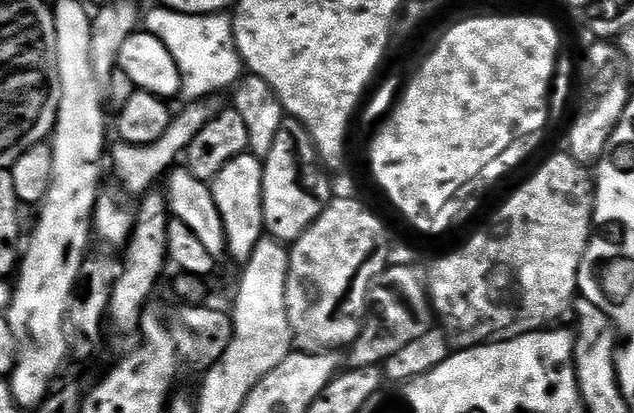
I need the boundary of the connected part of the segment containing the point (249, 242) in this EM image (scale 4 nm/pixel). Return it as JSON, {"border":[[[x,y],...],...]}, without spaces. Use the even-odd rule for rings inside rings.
{"border":[[[247,154],[240,158],[232,158],[220,174],[210,184],[210,193],[216,202],[216,210],[220,210],[220,218],[224,222],[224,234],[226,235],[226,250],[229,259],[245,262],[256,250],[256,242],[264,234],[262,227],[262,177],[263,161],[253,154]]]}

